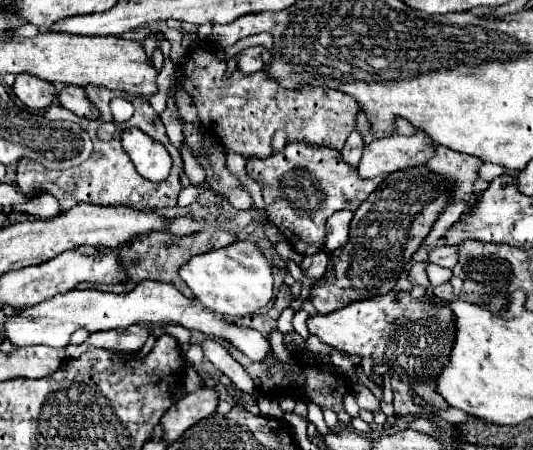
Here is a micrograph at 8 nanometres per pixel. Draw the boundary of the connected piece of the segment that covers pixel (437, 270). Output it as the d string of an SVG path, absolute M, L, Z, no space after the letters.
M428 263L426 266L426 273L429 281L433 287L441 285L450 280L452 270L441 268L439 265Z

